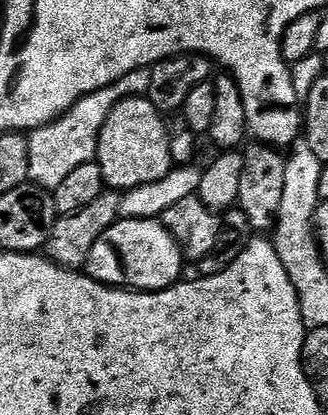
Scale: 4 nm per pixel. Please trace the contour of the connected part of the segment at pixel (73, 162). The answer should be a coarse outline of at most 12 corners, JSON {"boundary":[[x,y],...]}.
{"boundary":[[148,68],[97,89],[29,135],[29,180],[54,193],[96,162],[109,113],[142,99]]}

